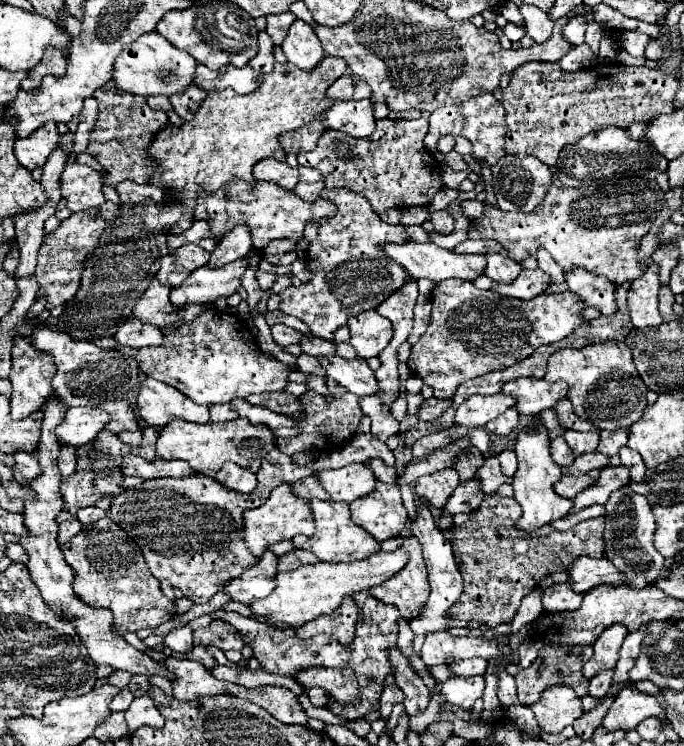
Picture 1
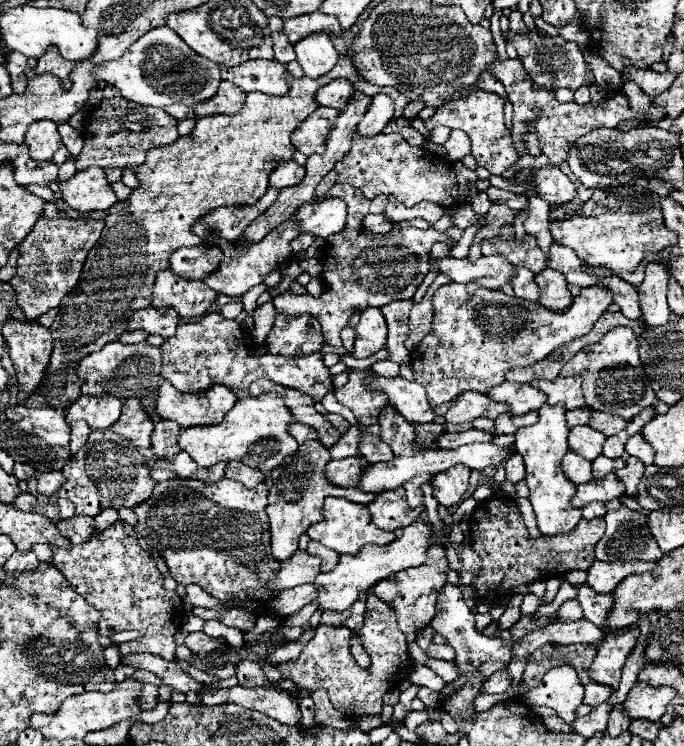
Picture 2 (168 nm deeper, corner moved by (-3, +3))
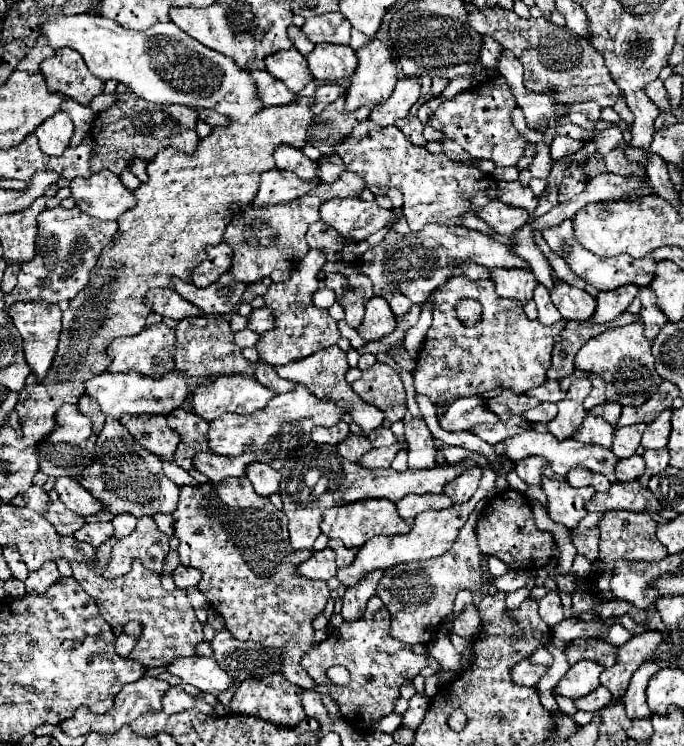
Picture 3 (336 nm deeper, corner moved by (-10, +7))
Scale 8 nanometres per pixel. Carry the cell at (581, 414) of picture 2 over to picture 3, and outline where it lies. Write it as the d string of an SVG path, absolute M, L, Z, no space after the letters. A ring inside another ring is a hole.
M605 401L605 403L601 403L599 407L595 407L591 413L595 413L595 415L603 417L603 419L605 419L605 421L609 421L611 425L617 425L621 409L623 409L623 407L621 407L619 403L613 403L613 401Z

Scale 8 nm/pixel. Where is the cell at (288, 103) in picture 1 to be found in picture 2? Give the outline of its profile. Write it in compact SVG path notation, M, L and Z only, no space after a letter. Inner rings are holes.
M344 55L336 63L336 67L330 73L326 73L326 77L320 77L320 79L300 77L300 79L296 79L286 71L286 81L290 85L286 95L270 97L264 93L248 93L246 103L238 113L200 117L200 119L196 119L196 127L190 135L178 137L178 141L174 141L172 145L154 147L154 149L146 151L146 161L136 167L136 177L142 181L142 185L138 189L134 189L126 201L118 201L116 205L112 205L112 209L108 209L102 237L90 249L78 285L60 303L60 311L58 311L58 315L50 327L52 337L54 337L54 353L52 353L48 371L46 371L40 387L26 399L28 407L66 409L70 405L70 401L76 401L80 397L80 383L82 381L74 377L76 375L74 367L78 365L78 361L92 351L100 351L102 345L116 341L126 331L126 323L130 321L130 315L136 313L138 309L150 305L154 279L160 271L170 267L168 259L176 249L206 245L206 241L202 241L200 237L196 237L190 231L190 227L194 225L196 219L200 219L202 215L206 215L208 211L212 211L216 207L254 203L266 193L268 173L280 161L290 161L294 155L294 145L290 143L292 131L296 131L298 125L302 121L306 121L318 109L314 93L320 87L324 87L326 83L338 78L350 79L359 91L368 96L373 96L374 93L383 93L396 99L401 94L395 87L381 87L368 81L362 81L356 69L352 67L350 59Z

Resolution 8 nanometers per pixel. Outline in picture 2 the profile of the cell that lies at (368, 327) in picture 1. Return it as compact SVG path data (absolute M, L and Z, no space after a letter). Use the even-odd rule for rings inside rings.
M364 309L360 313L360 323L356 325L354 357L370 357L386 345L388 327L384 325L384 315L380 309Z

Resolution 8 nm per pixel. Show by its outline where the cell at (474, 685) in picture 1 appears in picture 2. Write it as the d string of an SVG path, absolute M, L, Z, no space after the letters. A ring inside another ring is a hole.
M502 669L484 681L484 685L480 687L480 693L488 693L488 695L504 693L508 689L508 685L510 685L510 675L506 669Z

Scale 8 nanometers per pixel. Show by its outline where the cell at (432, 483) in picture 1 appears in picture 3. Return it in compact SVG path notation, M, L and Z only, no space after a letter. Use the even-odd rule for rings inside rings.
M469 467L459 477L455 477L451 483L447 483L443 493L447 493L453 499L453 503L465 503L477 491L479 481L481 481L481 469Z

